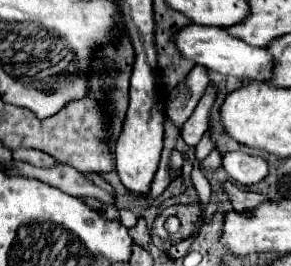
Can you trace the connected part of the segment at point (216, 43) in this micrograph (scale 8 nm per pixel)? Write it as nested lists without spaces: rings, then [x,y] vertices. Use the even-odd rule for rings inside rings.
[[[189,23],[181,29],[177,29],[173,33],[175,39],[175,47],[177,51],[189,59],[195,61],[197,65],[203,65],[207,69],[219,71],[223,75],[233,75],[237,79],[241,77],[249,77],[255,81],[267,81],[271,77],[271,57],[265,49],[253,47],[243,43],[237,37],[231,37],[229,33],[225,33],[225,29],[221,27],[211,27],[211,25],[197,25],[197,23]]]

